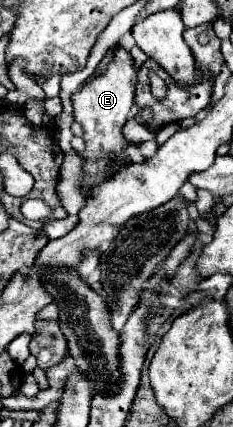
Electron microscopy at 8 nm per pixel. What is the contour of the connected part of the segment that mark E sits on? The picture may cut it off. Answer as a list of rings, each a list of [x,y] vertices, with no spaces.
[[[119,48],[107,66],[107,72],[87,80],[79,88],[79,92],[73,94],[75,120],[83,126],[83,140],[85,140],[83,154],[77,152],[77,156],[83,158],[81,188],[85,194],[89,194],[89,188],[93,188],[93,184],[101,184],[103,180],[107,180],[115,174],[115,170],[111,170],[111,166],[129,164],[129,156],[125,154],[125,148],[131,146],[131,142],[125,140],[121,130],[133,112],[135,80],[137,80],[137,68],[131,60],[131,54],[123,48]]]

